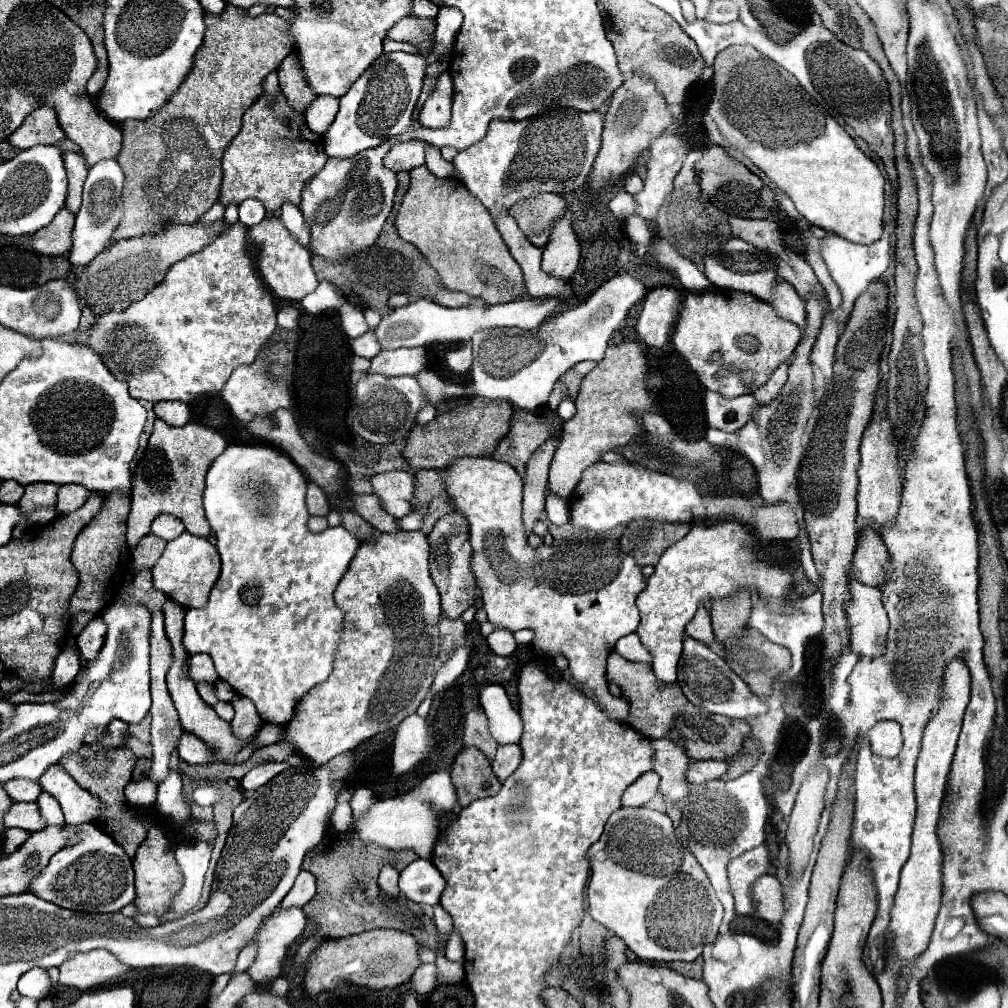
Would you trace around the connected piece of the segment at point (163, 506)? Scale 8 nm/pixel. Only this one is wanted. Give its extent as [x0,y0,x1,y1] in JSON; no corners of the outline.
[128,418,228,548]

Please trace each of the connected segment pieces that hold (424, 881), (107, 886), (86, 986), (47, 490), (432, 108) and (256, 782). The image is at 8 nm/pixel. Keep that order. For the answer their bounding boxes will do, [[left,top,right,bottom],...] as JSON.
[[400,860,446,904],[30,822,136,912],[60,950,128,990],[18,484,60,514],[418,74,452,128],[240,762,290,792]]

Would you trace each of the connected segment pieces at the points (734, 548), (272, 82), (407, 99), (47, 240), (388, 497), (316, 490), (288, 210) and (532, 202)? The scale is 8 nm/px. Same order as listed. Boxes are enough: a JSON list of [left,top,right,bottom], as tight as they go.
[[636,520,796,684],[264,72,280,100],[324,8,462,158],[32,208,74,256],[372,470,416,518],[306,482,330,516],[280,204,310,248],[510,194,566,248]]

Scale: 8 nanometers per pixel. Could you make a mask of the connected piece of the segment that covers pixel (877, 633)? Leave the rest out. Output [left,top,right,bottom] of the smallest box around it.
[850,582,888,656]

